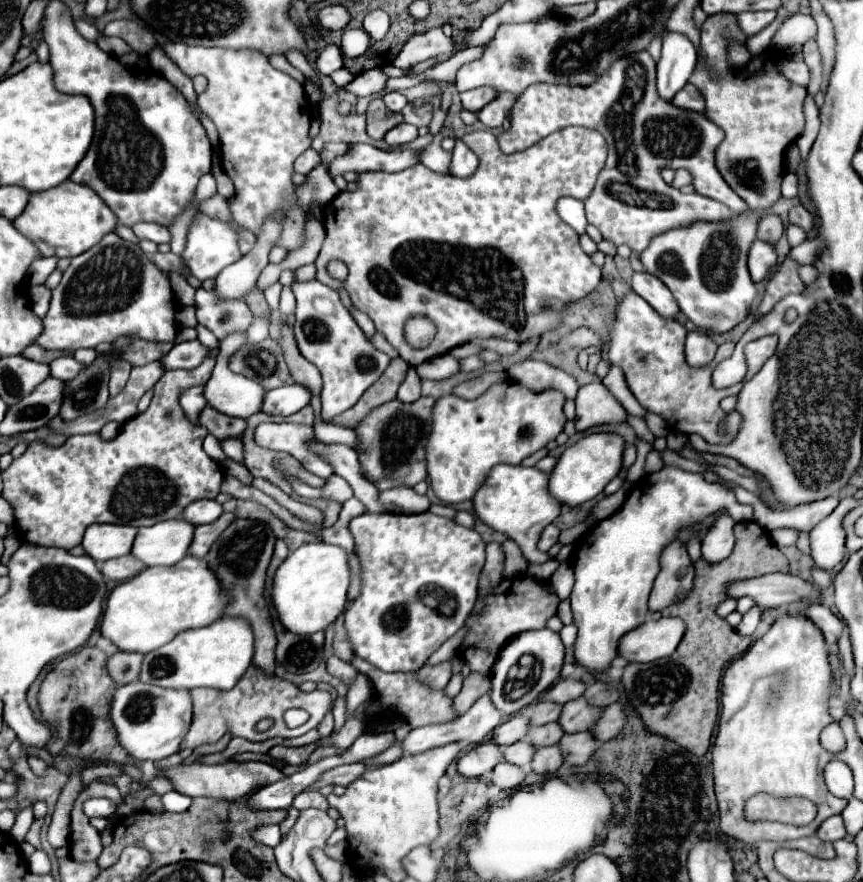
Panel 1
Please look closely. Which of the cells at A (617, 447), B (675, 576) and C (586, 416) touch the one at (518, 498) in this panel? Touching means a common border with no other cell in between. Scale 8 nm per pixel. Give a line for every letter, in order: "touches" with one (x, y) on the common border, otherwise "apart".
A: touches (550, 491)
B: apart
C: apart

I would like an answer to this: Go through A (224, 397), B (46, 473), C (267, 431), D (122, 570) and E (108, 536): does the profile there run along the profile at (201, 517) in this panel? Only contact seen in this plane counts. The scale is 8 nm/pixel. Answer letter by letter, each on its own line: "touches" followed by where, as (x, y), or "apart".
A: apart
B: touches (194, 501)
C: apart
D: apart
E: apart

